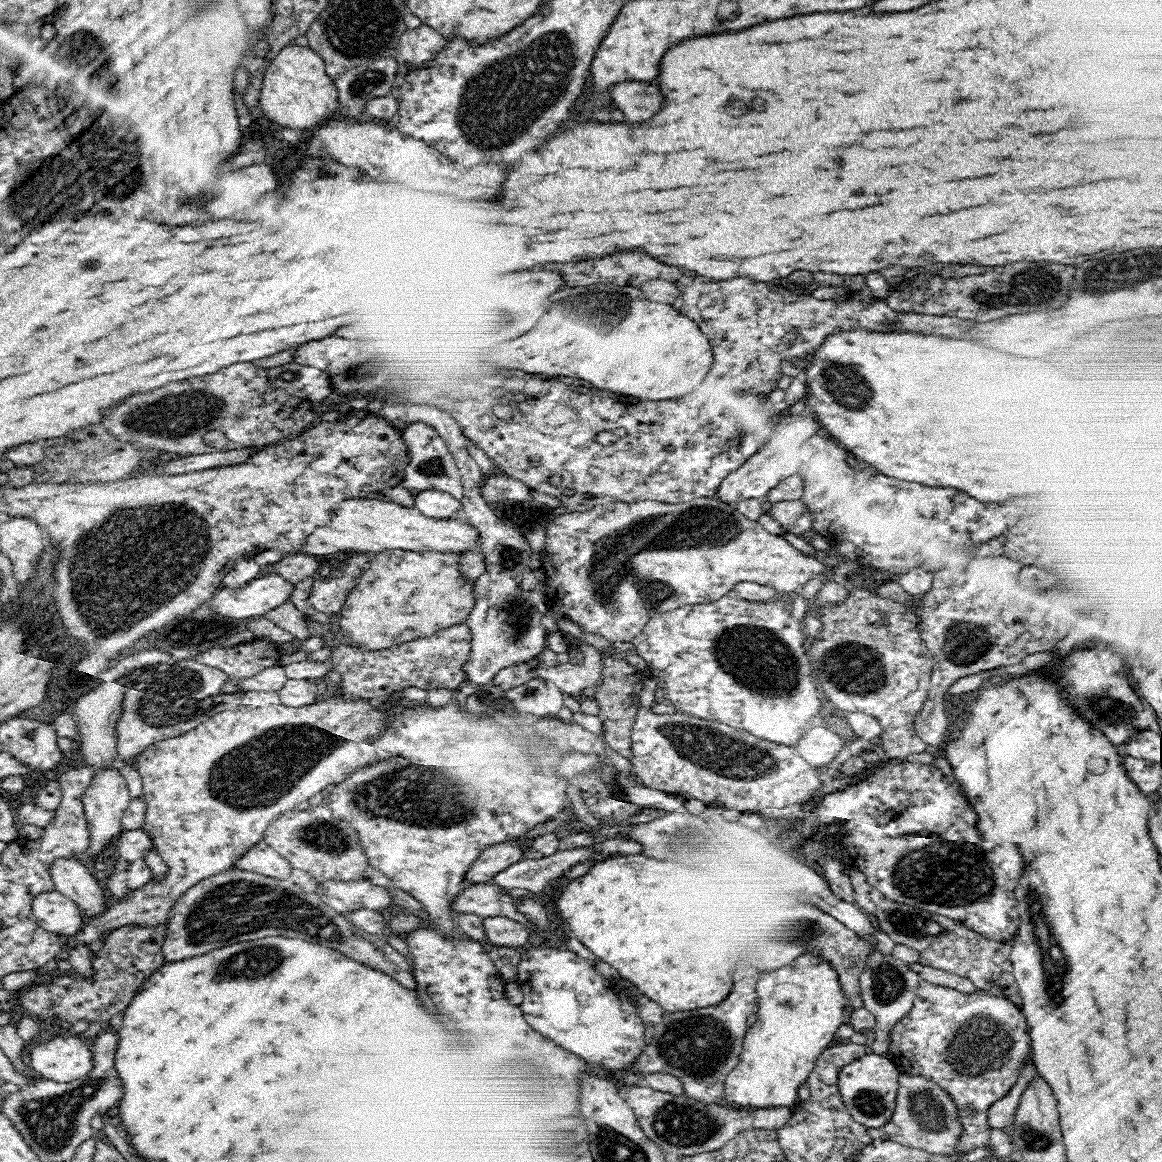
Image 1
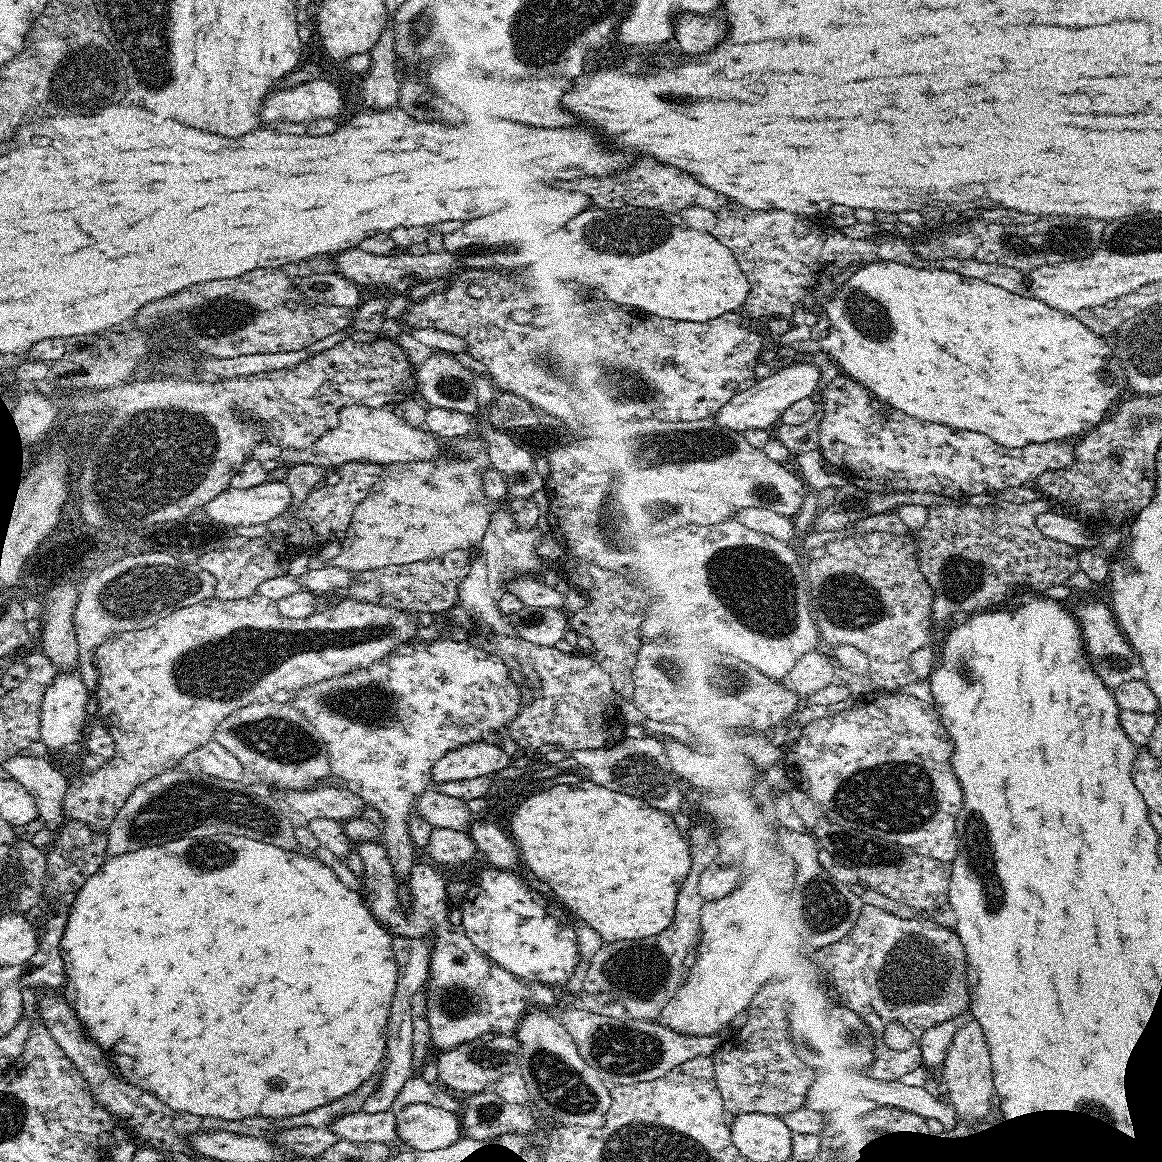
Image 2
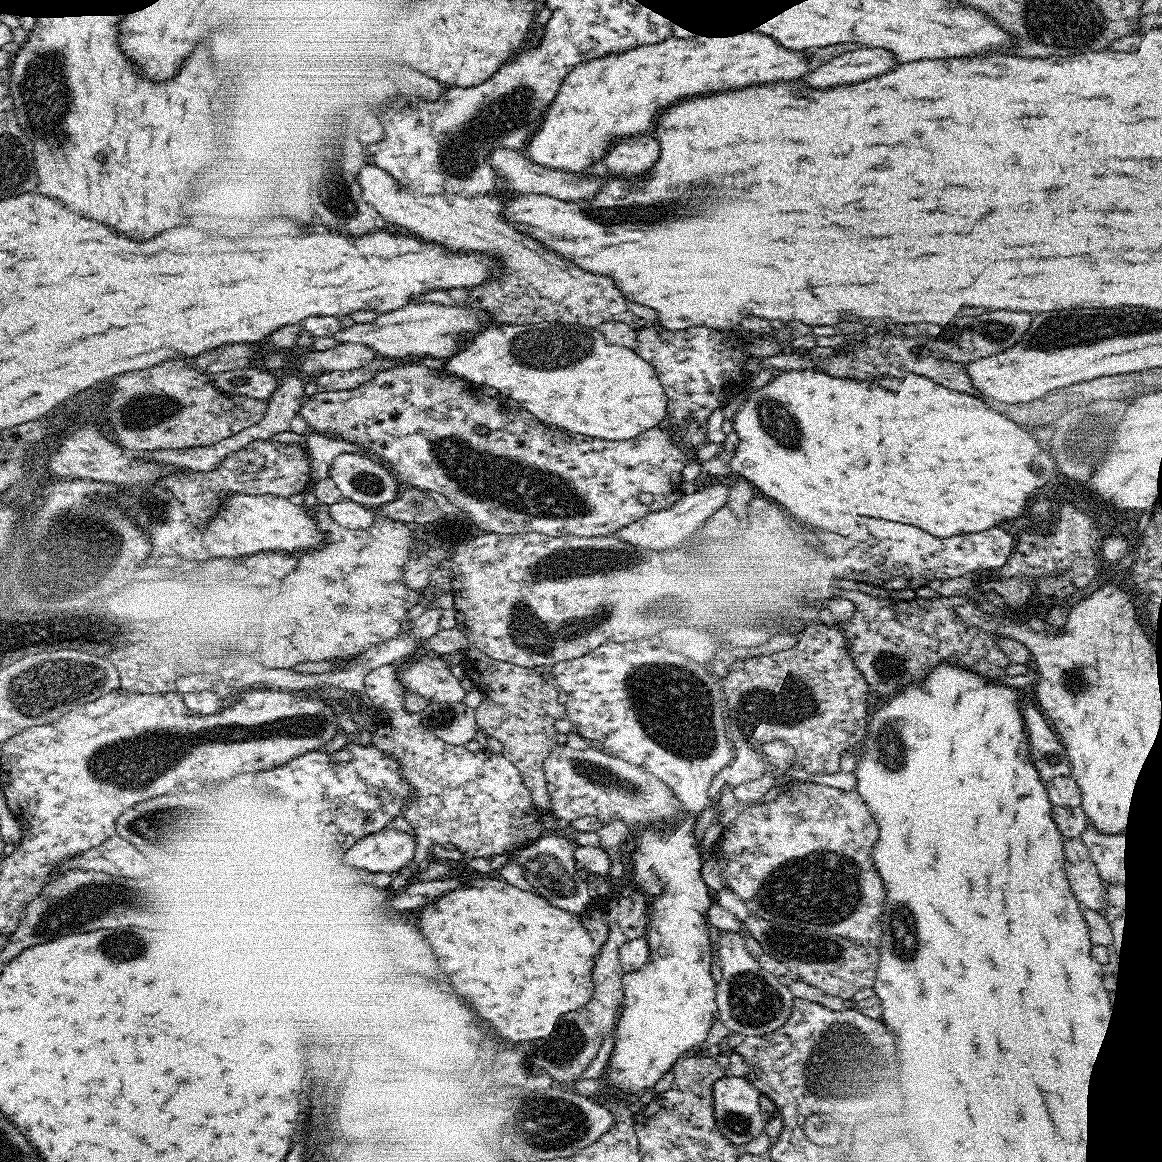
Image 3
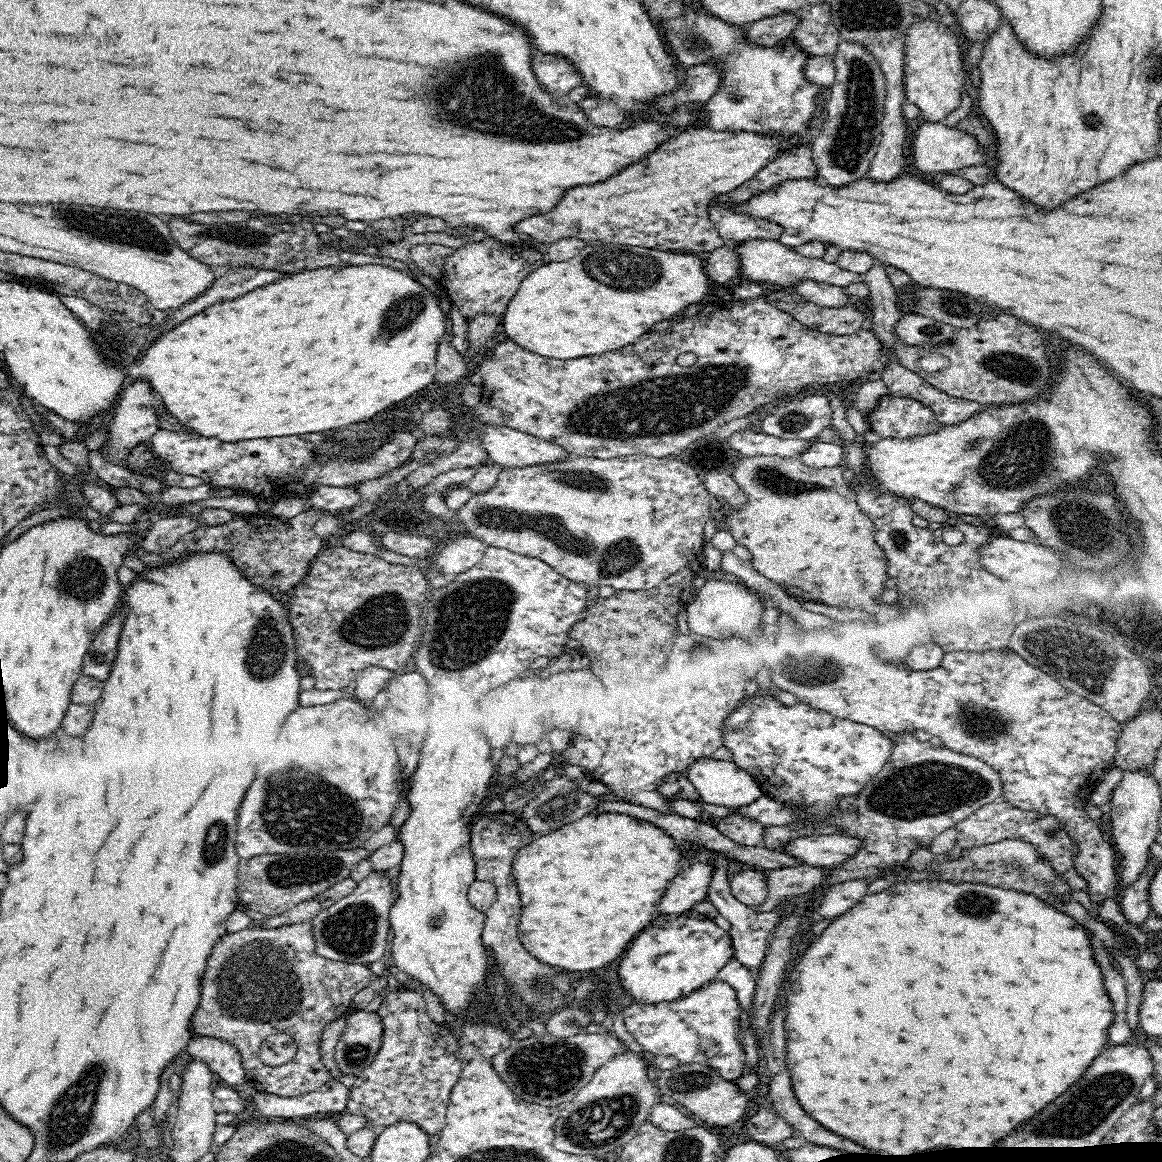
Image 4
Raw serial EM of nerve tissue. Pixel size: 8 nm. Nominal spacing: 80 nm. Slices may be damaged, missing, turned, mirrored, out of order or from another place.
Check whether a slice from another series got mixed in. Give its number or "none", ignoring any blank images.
none

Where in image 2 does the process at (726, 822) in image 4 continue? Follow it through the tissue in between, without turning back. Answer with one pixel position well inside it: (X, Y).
(441, 812)

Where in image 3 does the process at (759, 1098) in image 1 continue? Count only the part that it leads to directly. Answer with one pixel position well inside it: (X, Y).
(669, 1006)

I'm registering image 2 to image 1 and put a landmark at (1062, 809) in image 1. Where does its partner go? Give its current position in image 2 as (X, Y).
(1045, 752)

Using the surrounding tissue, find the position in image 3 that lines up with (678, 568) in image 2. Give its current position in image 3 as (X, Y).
(598, 681)

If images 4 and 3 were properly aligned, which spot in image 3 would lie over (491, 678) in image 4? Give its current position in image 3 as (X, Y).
(651, 766)

